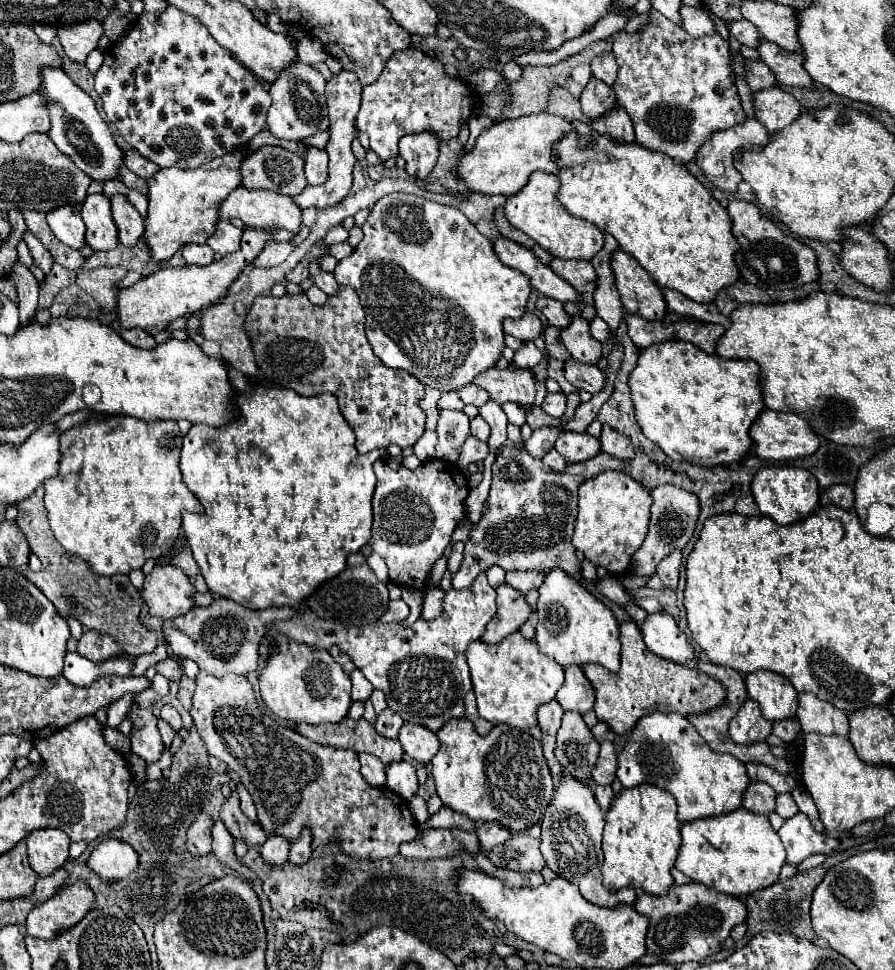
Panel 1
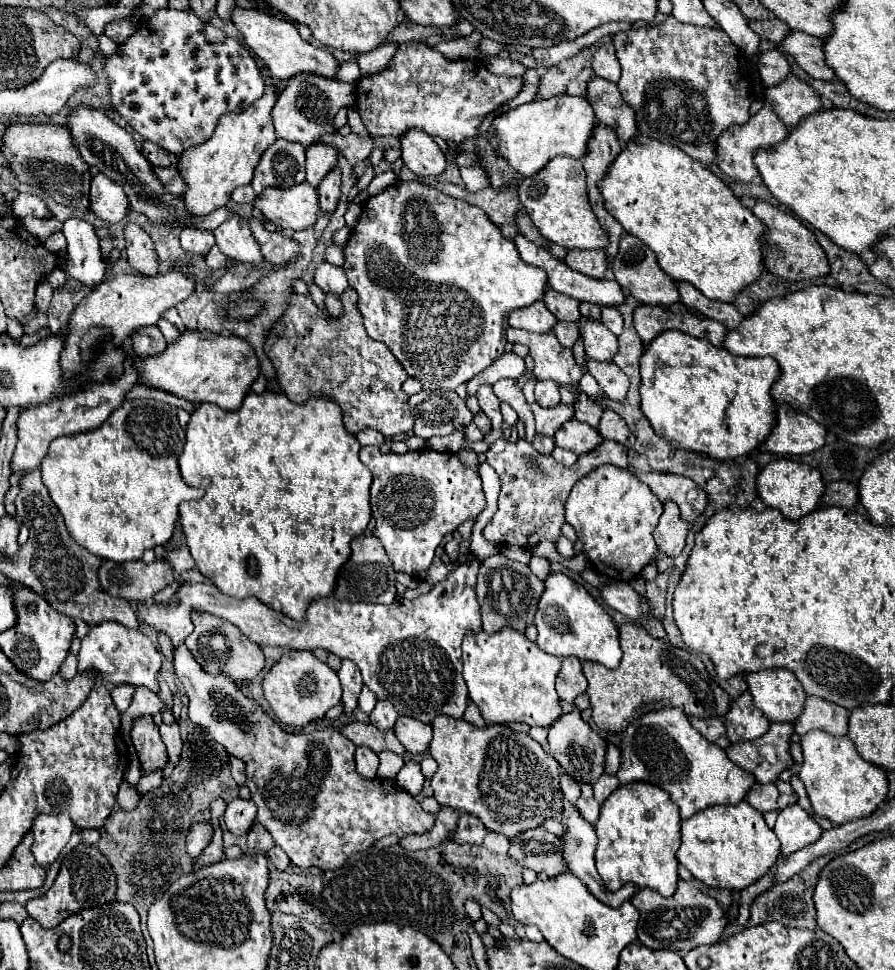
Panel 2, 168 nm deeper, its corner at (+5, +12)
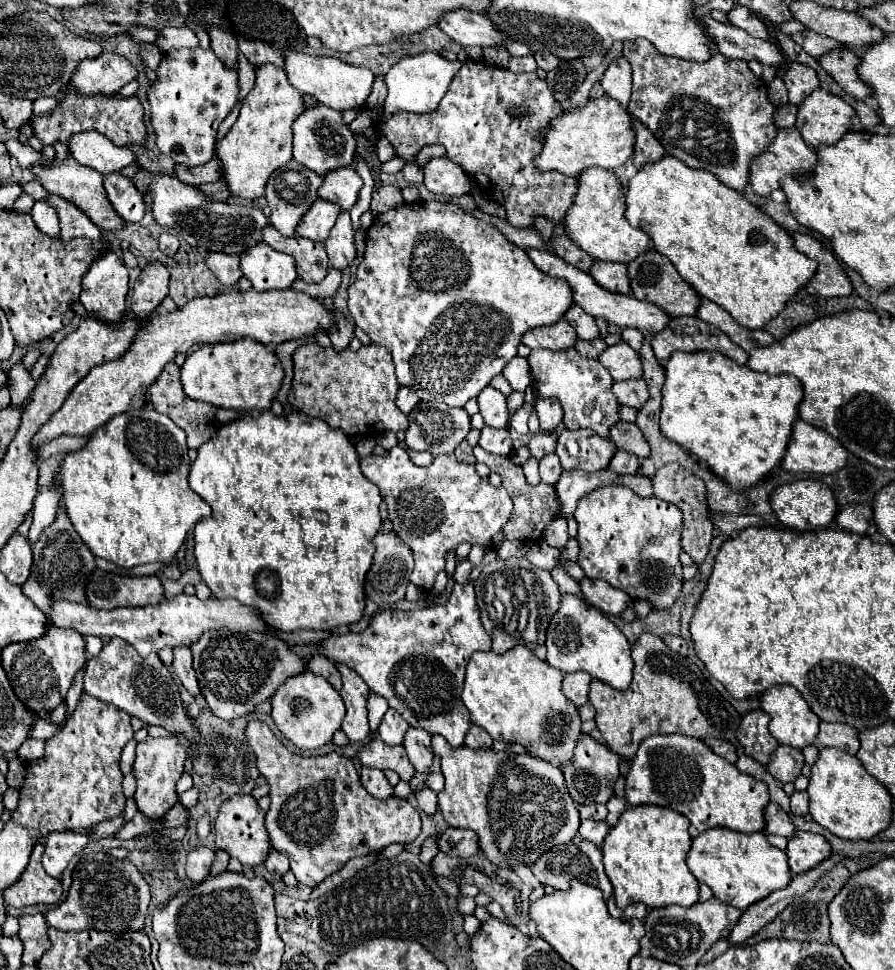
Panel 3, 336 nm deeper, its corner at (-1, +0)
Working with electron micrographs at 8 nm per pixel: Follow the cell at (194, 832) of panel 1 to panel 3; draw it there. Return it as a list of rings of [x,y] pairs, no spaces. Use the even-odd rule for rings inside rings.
[[[194,848],[188,852],[188,858],[186,858],[186,874],[192,882],[204,882],[208,872],[210,872],[210,866],[212,866],[212,860],[214,860],[214,850],[210,848]]]

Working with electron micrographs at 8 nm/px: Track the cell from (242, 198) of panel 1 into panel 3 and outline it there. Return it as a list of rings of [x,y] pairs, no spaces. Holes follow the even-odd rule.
[[[318,198],[318,200],[312,204],[312,208],[304,214],[300,226],[296,228],[296,236],[324,242],[324,240],[328,238],[332,226],[336,224],[338,212],[342,212],[342,208],[340,208],[338,204],[324,202],[324,200]]]

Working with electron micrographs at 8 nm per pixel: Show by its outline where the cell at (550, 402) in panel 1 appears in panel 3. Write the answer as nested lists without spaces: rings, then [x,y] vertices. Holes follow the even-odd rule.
[[[538,398],[536,414],[540,418],[540,428],[552,432],[562,422],[562,408],[556,398]]]

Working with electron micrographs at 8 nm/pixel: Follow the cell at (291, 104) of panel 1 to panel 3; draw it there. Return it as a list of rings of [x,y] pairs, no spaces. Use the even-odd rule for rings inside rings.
[[[324,104],[308,108],[294,122],[294,158],[320,176],[336,168],[348,166],[352,162],[354,150],[356,150],[356,138],[350,132],[350,128],[342,122],[342,114]]]

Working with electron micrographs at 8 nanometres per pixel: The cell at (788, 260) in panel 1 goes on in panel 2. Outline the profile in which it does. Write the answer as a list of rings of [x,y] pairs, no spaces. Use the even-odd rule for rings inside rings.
[[[756,200],[752,212],[766,226],[762,234],[762,246],[764,246],[764,266],[770,274],[782,276],[786,280],[808,280],[826,276],[830,272],[826,254],[820,248],[816,236],[812,234],[812,230],[802,226],[794,216],[780,212],[776,206],[766,204],[764,200]]]

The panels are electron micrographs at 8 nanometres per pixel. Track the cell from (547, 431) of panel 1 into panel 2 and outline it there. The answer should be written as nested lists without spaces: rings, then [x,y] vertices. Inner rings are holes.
[[[534,436],[532,440],[532,446],[538,450],[538,452],[544,452],[544,454],[550,454],[554,450],[554,438],[552,436]]]

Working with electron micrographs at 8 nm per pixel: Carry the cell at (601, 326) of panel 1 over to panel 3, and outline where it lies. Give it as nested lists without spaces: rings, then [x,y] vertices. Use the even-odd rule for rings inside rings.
[[[624,328],[624,330],[622,330],[622,340],[624,340],[626,344],[630,344],[634,350],[640,350],[644,336],[642,336],[642,332],[640,332],[640,330],[634,330],[634,328]]]

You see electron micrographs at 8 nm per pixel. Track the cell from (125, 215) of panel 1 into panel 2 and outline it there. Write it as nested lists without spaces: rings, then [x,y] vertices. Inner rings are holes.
[[[128,222],[124,228],[124,238],[126,238],[128,262],[132,264],[132,268],[146,276],[156,274],[158,264],[156,264],[156,252],[150,236],[138,224]]]

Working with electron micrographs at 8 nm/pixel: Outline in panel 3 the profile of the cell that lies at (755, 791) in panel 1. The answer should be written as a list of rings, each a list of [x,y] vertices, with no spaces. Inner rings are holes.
[[[770,802],[770,804],[766,806],[766,828],[764,828],[764,832],[772,832],[772,834],[778,834],[778,836],[790,838],[790,836],[794,836],[798,830],[796,830],[794,822],[790,820],[788,812],[786,812],[782,806]]]

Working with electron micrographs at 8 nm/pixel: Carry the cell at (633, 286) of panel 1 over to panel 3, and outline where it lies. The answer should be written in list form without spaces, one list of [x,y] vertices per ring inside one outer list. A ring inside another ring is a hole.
[[[648,250],[644,256],[638,256],[634,262],[628,264],[628,276],[632,286],[632,296],[638,300],[646,300],[652,304],[658,304],[668,316],[696,316],[700,308],[700,296],[690,288],[690,284],[676,272],[674,264],[668,262],[666,256],[662,256],[656,250]]]

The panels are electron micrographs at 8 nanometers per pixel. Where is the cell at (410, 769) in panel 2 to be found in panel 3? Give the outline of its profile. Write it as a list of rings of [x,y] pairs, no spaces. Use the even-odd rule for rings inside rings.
[[[424,788],[422,792],[418,792],[418,794],[416,794],[416,800],[418,800],[420,810],[424,810],[428,816],[434,816],[434,814],[436,814],[436,810],[438,810],[436,792],[432,792],[430,788]]]

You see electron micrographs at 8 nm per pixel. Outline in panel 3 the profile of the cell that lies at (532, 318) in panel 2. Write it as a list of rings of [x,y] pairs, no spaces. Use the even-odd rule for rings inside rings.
[[[560,320],[552,326],[540,326],[532,328],[524,334],[522,342],[528,348],[548,348],[548,350],[568,350],[576,344],[576,330],[566,322]]]

